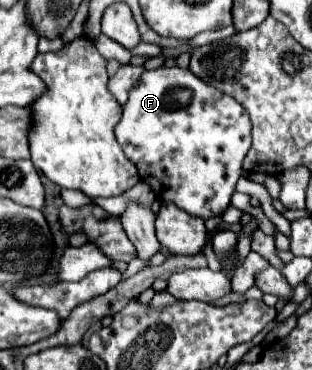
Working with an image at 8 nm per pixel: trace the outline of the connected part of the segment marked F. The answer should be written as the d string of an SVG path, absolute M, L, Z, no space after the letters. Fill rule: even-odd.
M161 67L145 71L131 89L123 105L123 117L115 127L115 137L127 159L135 163L139 177L161 203L175 203L189 215L207 221L211 217L221 217L231 205L235 185L243 171L243 159L251 149L251 121L241 103L203 83L203 79L195 77L189 69Z

